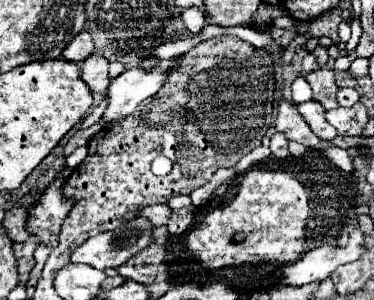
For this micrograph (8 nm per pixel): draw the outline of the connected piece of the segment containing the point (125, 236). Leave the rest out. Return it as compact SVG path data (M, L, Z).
M142 217L130 219L114 231L104 231L86 239L80 247L76 247L70 253L70 263L84 263L100 271L108 267L120 267L130 257L148 247L150 239L152 239L150 221Z

